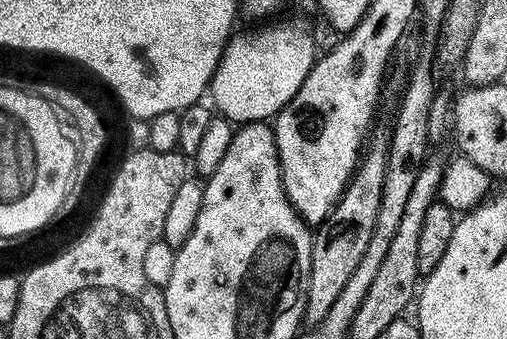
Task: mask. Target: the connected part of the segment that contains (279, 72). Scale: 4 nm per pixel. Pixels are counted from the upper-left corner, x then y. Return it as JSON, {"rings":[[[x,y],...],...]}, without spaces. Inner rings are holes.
{"rings":[[[284,19],[253,27],[256,28],[253,32],[245,36],[236,34],[229,39],[210,85],[211,103],[223,119],[233,122],[271,121],[287,106],[290,98],[298,94],[298,86],[306,82],[306,74],[310,74],[318,59],[312,28],[304,20]]]}

